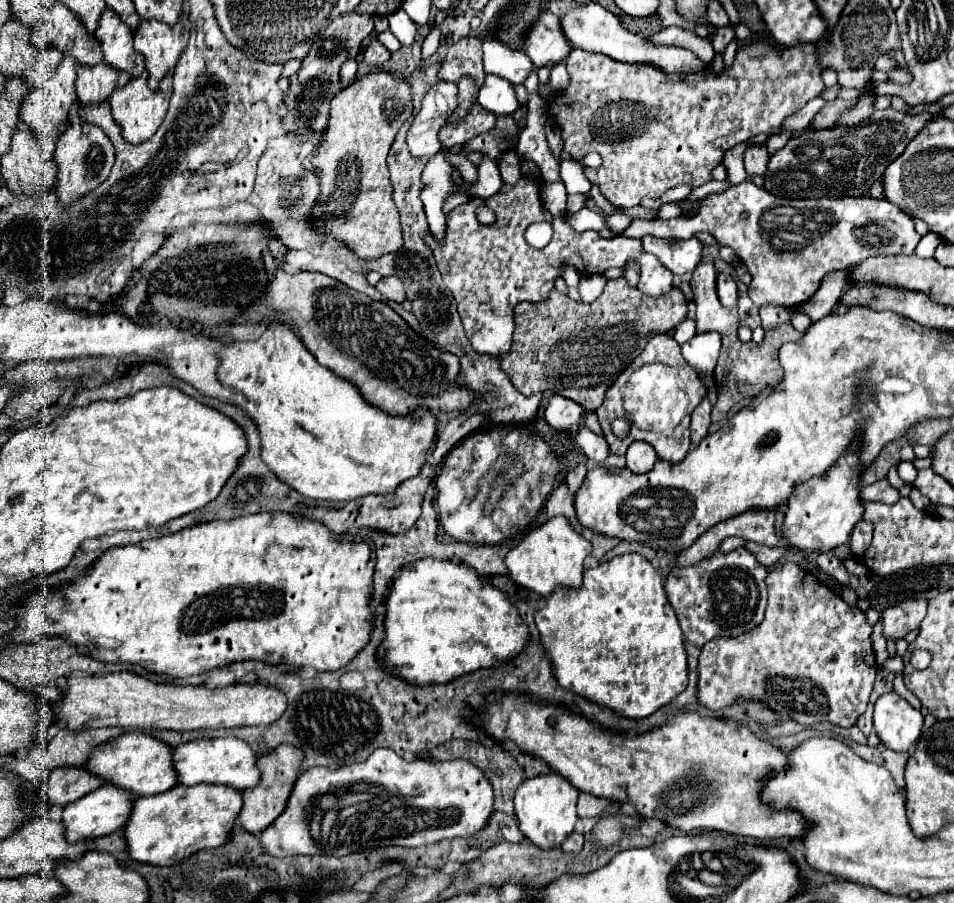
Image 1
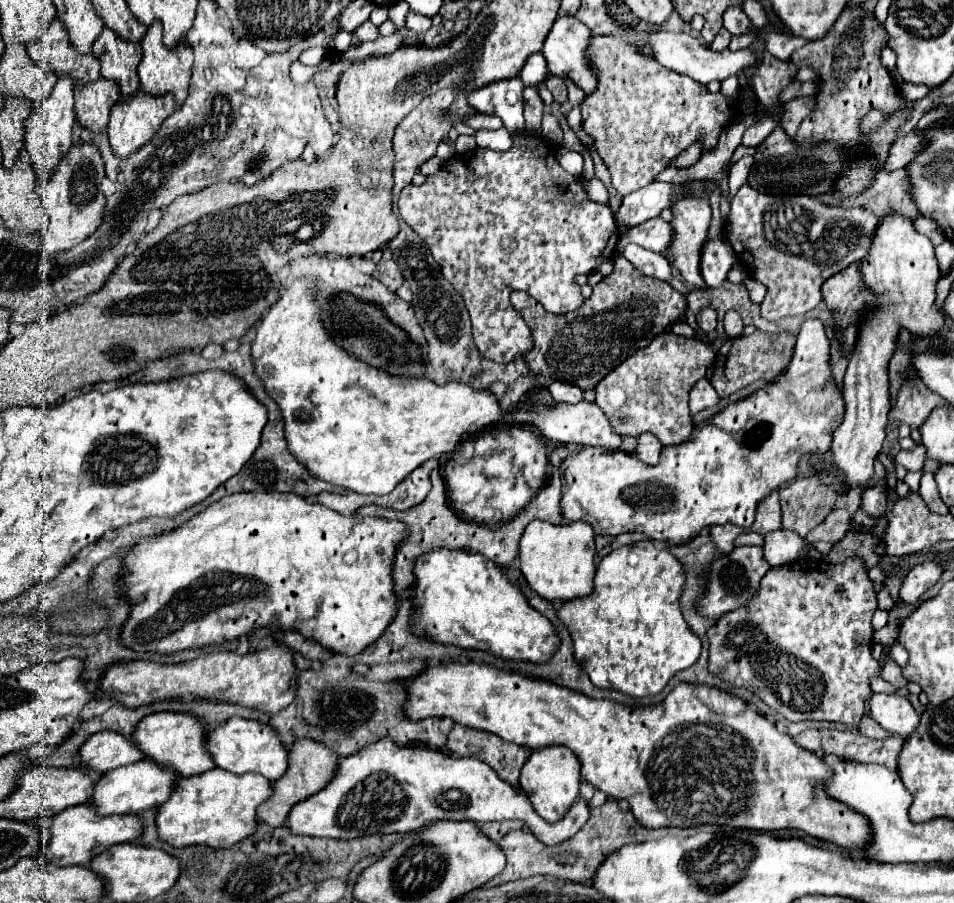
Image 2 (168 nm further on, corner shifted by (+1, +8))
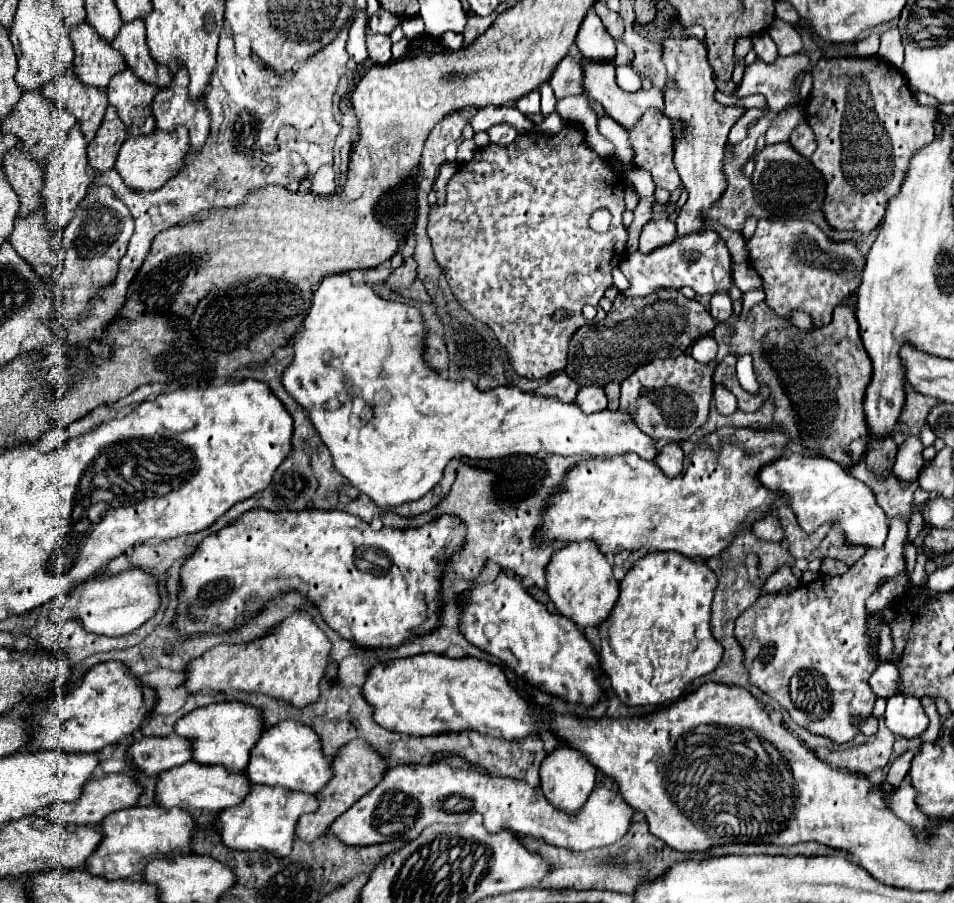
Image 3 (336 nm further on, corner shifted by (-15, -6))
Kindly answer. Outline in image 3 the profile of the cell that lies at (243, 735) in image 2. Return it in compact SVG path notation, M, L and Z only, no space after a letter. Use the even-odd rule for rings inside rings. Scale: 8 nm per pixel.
M282 721L266 729L250 753L246 775L258 785L280 785L286 789L300 789L306 793L318 793L332 779L332 761L322 753L320 735L298 721Z

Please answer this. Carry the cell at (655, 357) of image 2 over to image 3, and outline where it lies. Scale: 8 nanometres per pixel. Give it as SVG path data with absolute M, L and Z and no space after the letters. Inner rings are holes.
M686 353L676 359L656 359L624 379L620 409L628 411L634 417L636 425L652 439L684 441L706 423L712 399L714 369L716 363L702 365Z

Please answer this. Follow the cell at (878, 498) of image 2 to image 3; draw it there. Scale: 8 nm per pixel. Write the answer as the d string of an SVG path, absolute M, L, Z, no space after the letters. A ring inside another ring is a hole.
M908 437L900 447L898 447L898 455L896 455L896 463L892 467L894 475L898 475L902 481L910 481L916 479L922 471L922 451L924 445L920 441L920 437Z

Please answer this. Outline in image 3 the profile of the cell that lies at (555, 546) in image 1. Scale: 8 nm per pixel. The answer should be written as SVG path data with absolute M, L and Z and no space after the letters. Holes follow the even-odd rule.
M594 541L570 543L556 551L546 569L548 595L556 605L558 613L572 619L578 627L598 627L612 611L618 599L618 581L614 579L612 565L600 553Z

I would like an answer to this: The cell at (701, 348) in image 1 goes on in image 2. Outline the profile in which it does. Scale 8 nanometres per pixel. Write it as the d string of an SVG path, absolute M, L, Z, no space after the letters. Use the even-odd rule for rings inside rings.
M708 307L708 309L704 309L698 317L696 317L696 323L698 323L698 329L700 331L704 331L704 333L712 333L712 331L716 331L716 311L712 309L712 307Z

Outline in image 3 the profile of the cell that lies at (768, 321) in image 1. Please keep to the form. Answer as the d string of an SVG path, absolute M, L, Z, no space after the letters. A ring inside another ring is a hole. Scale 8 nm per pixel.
M734 263L732 265L732 281L734 281L734 285L742 293L746 293L746 291L750 291L754 287L760 287L760 283L762 283L758 279L756 271L752 271L752 265L750 263Z

